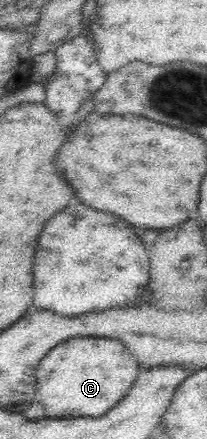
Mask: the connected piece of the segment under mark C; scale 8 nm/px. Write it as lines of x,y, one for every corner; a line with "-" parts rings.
76,337
58,345
43,357
36,368
36,399
45,407
46,418
100,417
112,409
133,386
142,367
125,343
104,337

